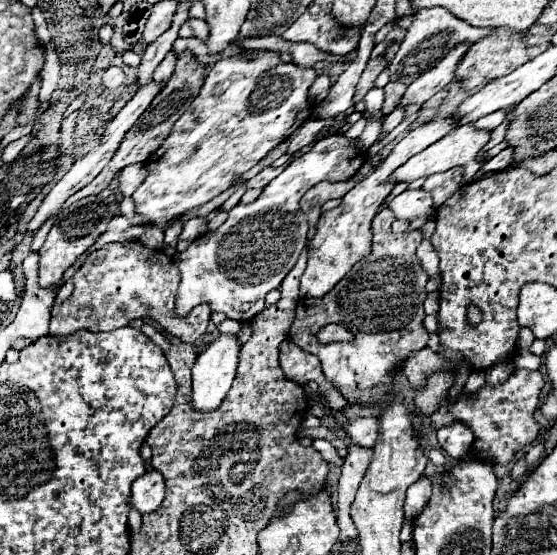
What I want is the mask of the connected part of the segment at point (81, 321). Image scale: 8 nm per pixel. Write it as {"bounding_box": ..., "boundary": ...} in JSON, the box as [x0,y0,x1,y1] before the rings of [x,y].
{"bounding_box":[51,240,211,344],"boundary":[[[139,240],[113,242],[87,254],[85,262],[73,274],[75,290],[59,306],[51,310],[51,336],[65,336],[77,330],[109,332],[127,326],[135,318],[149,318],[159,322],[171,336],[193,344],[199,340],[209,324],[211,310],[207,304],[195,306],[187,316],[175,314],[175,300],[179,288],[179,270],[163,250],[147,248]]]}

